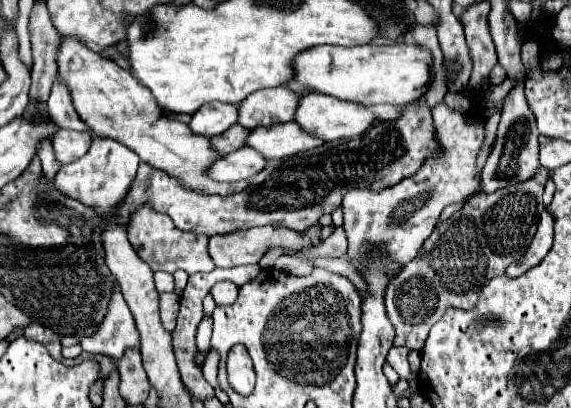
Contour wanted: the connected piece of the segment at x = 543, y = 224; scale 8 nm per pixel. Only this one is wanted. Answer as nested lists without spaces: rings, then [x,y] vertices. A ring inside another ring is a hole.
[[[544,210],[542,216],[540,216],[540,224],[538,224],[538,232],[530,244],[530,248],[526,250],[526,254],[522,256],[522,260],[518,260],[516,264],[512,264],[508,270],[506,270],[506,276],[508,278],[516,278],[516,276],[522,276],[524,272],[528,272],[530,268],[538,266],[544,256],[548,254],[550,246],[552,246],[552,224],[554,224],[554,218]]]

